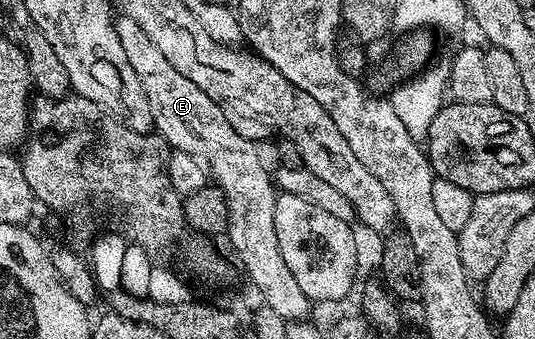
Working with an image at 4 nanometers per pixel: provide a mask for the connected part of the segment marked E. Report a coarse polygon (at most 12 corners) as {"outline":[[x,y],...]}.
{"outline":[[115,21],[154,130],[209,167],[226,238],[286,321],[312,302],[275,234],[258,144],[137,22]]}

